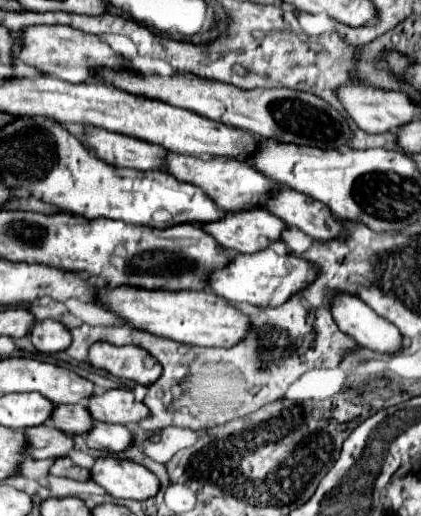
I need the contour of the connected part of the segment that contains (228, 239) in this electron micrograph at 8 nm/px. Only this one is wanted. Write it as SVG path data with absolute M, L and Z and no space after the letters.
M264 209L228 211L226 217L210 223L202 223L202 229L210 233L222 247L238 253L256 253L270 243L282 239L284 221Z

